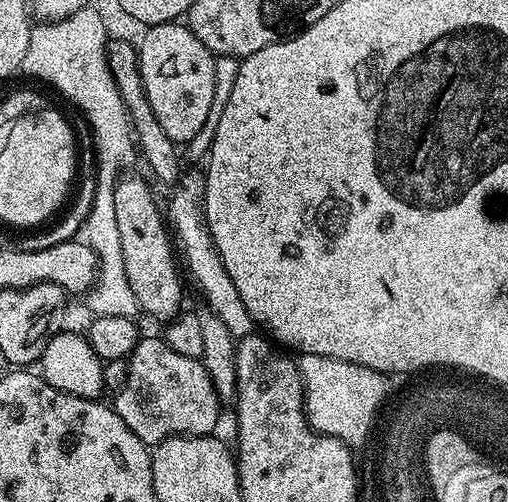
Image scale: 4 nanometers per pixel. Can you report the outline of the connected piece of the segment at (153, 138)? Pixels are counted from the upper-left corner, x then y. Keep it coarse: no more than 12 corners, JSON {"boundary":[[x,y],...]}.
{"boundary":[[134,45],[105,53],[135,148],[168,186],[183,171],[178,145],[159,126],[143,90]]}

